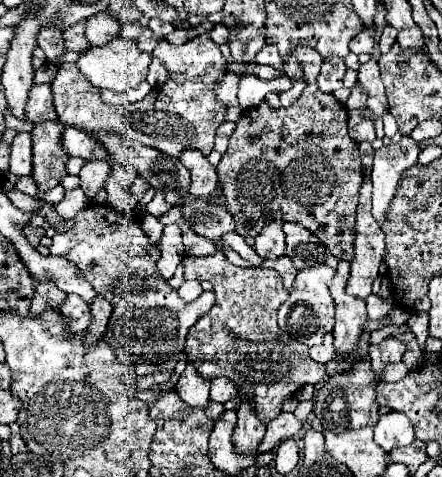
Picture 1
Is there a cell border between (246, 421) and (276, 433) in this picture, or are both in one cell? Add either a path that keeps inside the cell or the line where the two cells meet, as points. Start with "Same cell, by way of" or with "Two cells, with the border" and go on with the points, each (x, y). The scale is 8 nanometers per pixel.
Two cells, with the border (257, 455), (257, 449), (259, 448), (259, 445), (263, 442), (263, 437), (266, 433), (266, 424)

